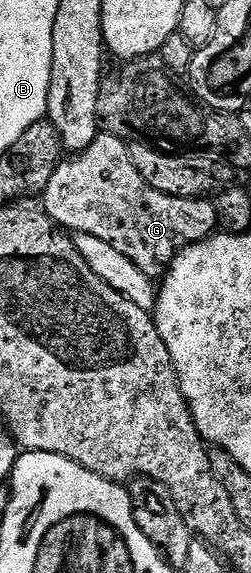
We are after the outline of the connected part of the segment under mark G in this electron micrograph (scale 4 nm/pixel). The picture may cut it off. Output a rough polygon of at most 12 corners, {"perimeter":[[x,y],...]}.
{"perimeter":[[99,133],[41,209],[148,275],[219,229],[213,201],[156,192]]}

